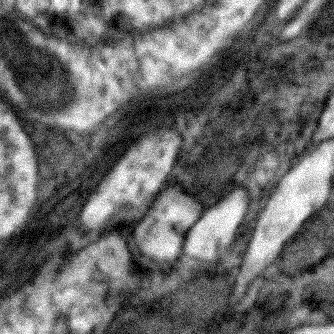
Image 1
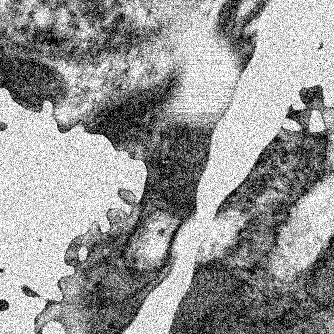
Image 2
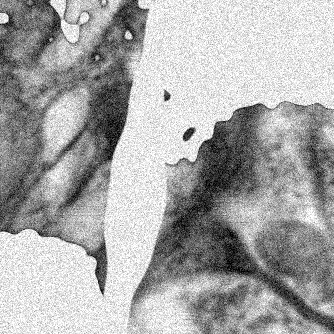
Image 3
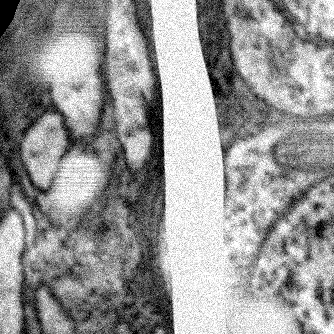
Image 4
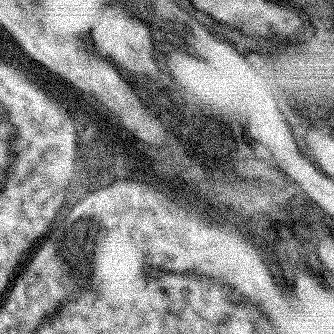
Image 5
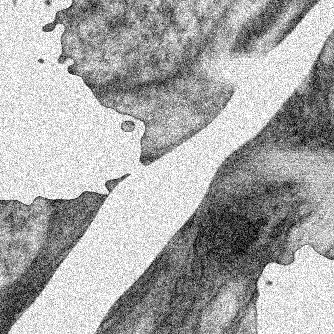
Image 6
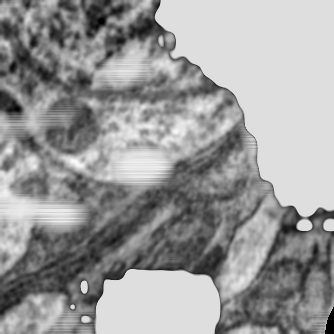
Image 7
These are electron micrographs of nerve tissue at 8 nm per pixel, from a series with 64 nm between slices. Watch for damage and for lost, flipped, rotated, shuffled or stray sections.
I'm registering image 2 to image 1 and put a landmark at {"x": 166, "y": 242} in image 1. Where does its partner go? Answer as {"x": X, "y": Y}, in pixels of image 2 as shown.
{"x": 157, "y": 245}

